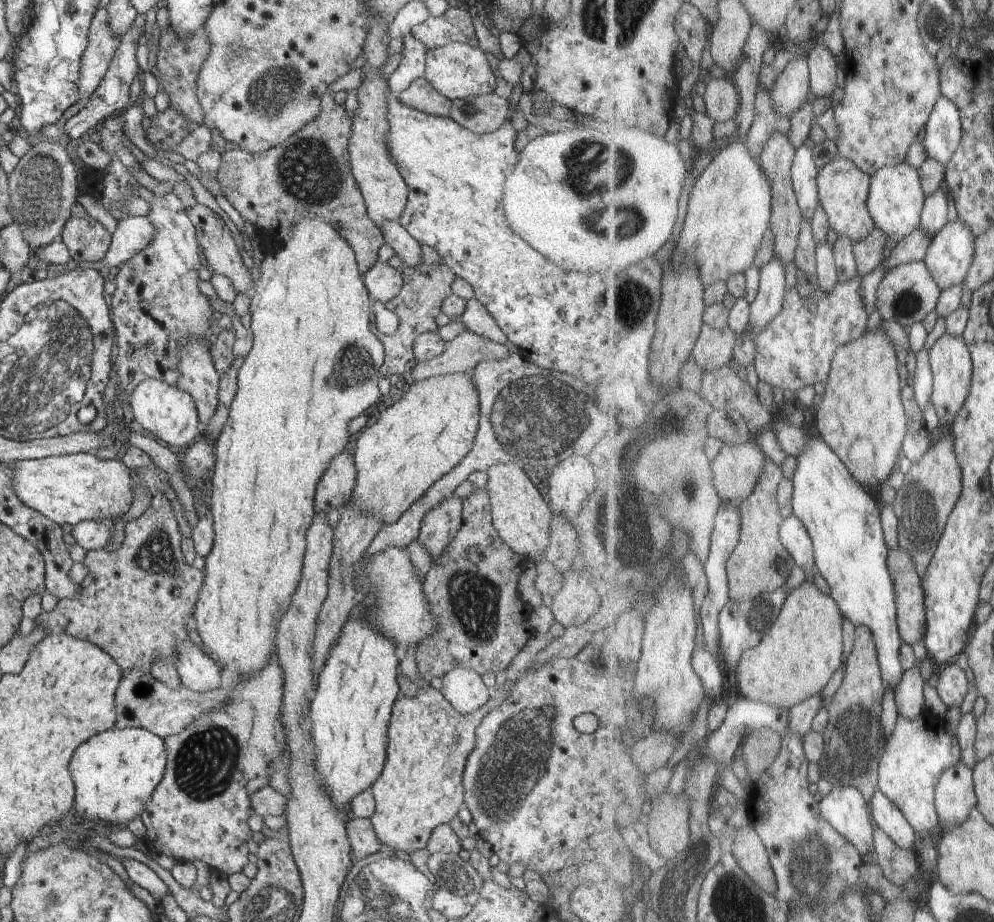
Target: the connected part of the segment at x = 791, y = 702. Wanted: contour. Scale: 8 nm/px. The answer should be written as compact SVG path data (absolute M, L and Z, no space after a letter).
M806 580L790 592L781 618L767 639L745 652L738 670L742 694L788 710L820 695L836 671L845 666L846 624L836 597L826 594L814 581Z

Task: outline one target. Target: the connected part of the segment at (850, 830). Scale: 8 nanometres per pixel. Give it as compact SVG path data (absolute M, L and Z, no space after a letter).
M855 786L835 787L821 802L820 812L822 816L829 820L842 834L845 834L862 852L868 856L870 852L876 853L876 827L872 822L872 812L870 812L870 802L866 800L863 790Z

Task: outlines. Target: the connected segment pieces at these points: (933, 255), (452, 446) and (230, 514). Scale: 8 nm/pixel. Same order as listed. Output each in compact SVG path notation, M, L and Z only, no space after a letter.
M960 217L948 224L930 248L925 262L944 291L965 284L978 252L978 236Z
M453 373L447 375L438 375L422 380L422 382L410 382L410 389L396 404L386 408L382 412L378 412L372 424L368 424L356 437L356 450L353 451L354 464L356 464L357 478L355 482L355 490L353 491L351 502L358 508L359 512L366 516L374 516L378 518L383 525L394 524L414 502L426 494L426 491L444 475L448 474L470 451L473 447L477 428L479 427L479 398L477 390L473 382L472 373Z
M302 218L290 230L288 242L284 244L284 247L267 253L261 262L260 278L256 280L250 298L252 300L250 302L250 314L252 314L250 330L253 334L253 346L238 372L238 391L232 402L228 421L220 436L213 442L216 468L212 476L212 496L210 496L212 503L208 513L214 522L214 546L206 557L206 566L203 571L204 584L200 588L194 608L194 619L197 622L198 634L204 644L205 654L212 658L221 670L224 668L236 671L240 678L260 674L260 670L268 664L270 656L274 655L278 624L290 607L292 594L296 592L300 583L306 551L305 535L312 525L315 514L316 486L324 470L328 468L330 460L343 452L350 443L352 437L348 434L348 424L378 402L381 396L378 388L382 378L380 368L383 367L386 358L382 342L370 329L372 301L358 269L354 250L348 244L348 240L336 228L332 228L332 224L328 224L324 218Z

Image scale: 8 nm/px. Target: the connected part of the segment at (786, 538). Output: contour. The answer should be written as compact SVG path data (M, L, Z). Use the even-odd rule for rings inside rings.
M796 514L787 518L781 530L781 537L784 544L795 556L797 564L806 573L817 570L817 548L815 540L804 520Z

